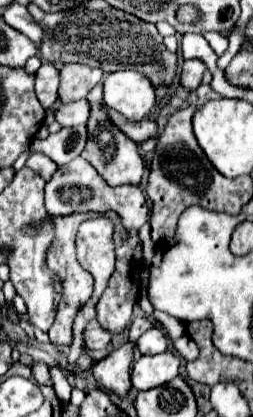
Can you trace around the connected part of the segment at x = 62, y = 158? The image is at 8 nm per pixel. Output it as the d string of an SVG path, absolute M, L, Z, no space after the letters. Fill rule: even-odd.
M78 125L78 127L62 129L62 131L54 133L54 135L50 135L44 141L34 139L26 153L42 151L44 155L48 155L58 165L66 165L66 163L70 163L74 157L78 157L84 151L86 139L88 139L86 125Z

